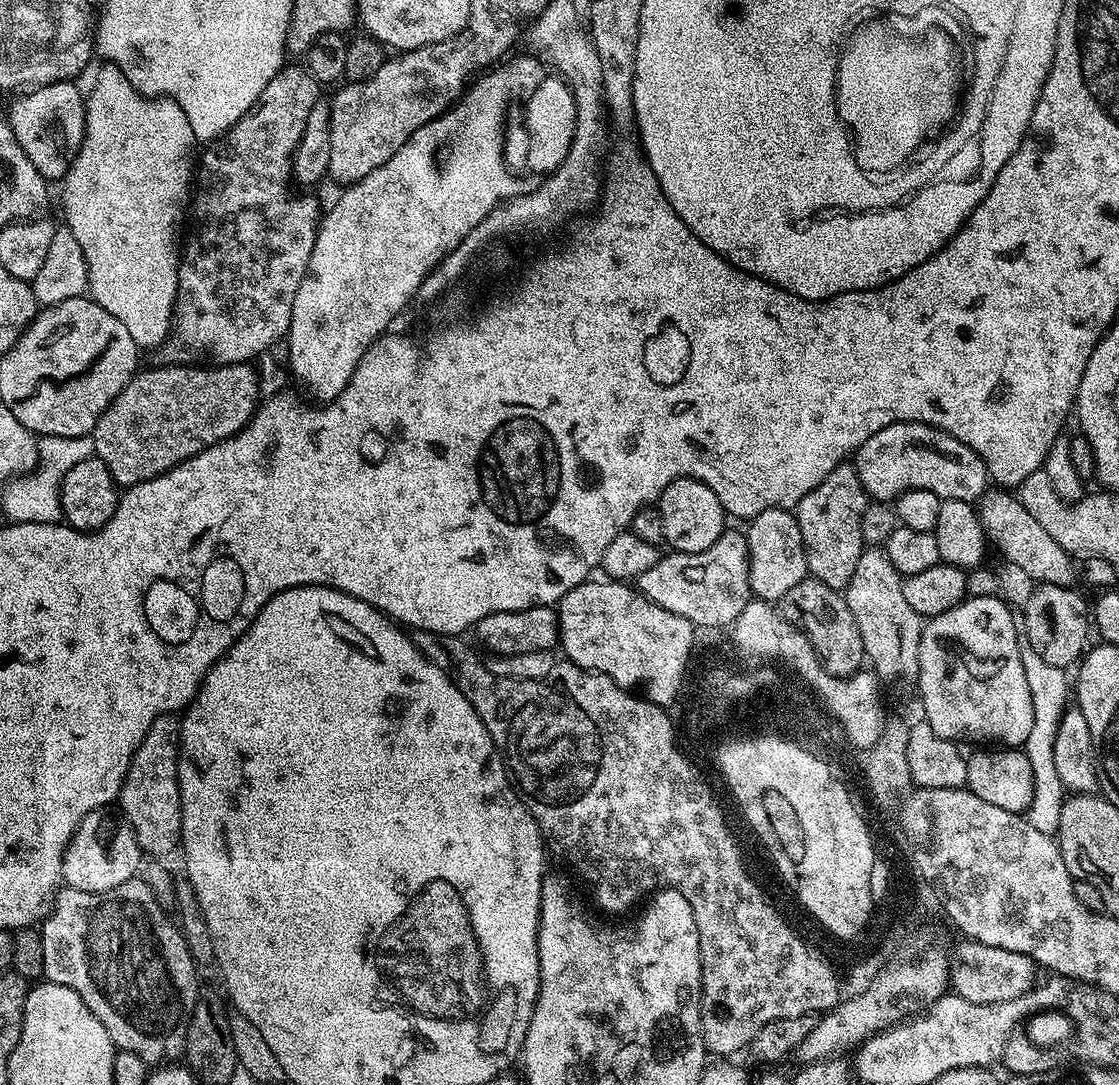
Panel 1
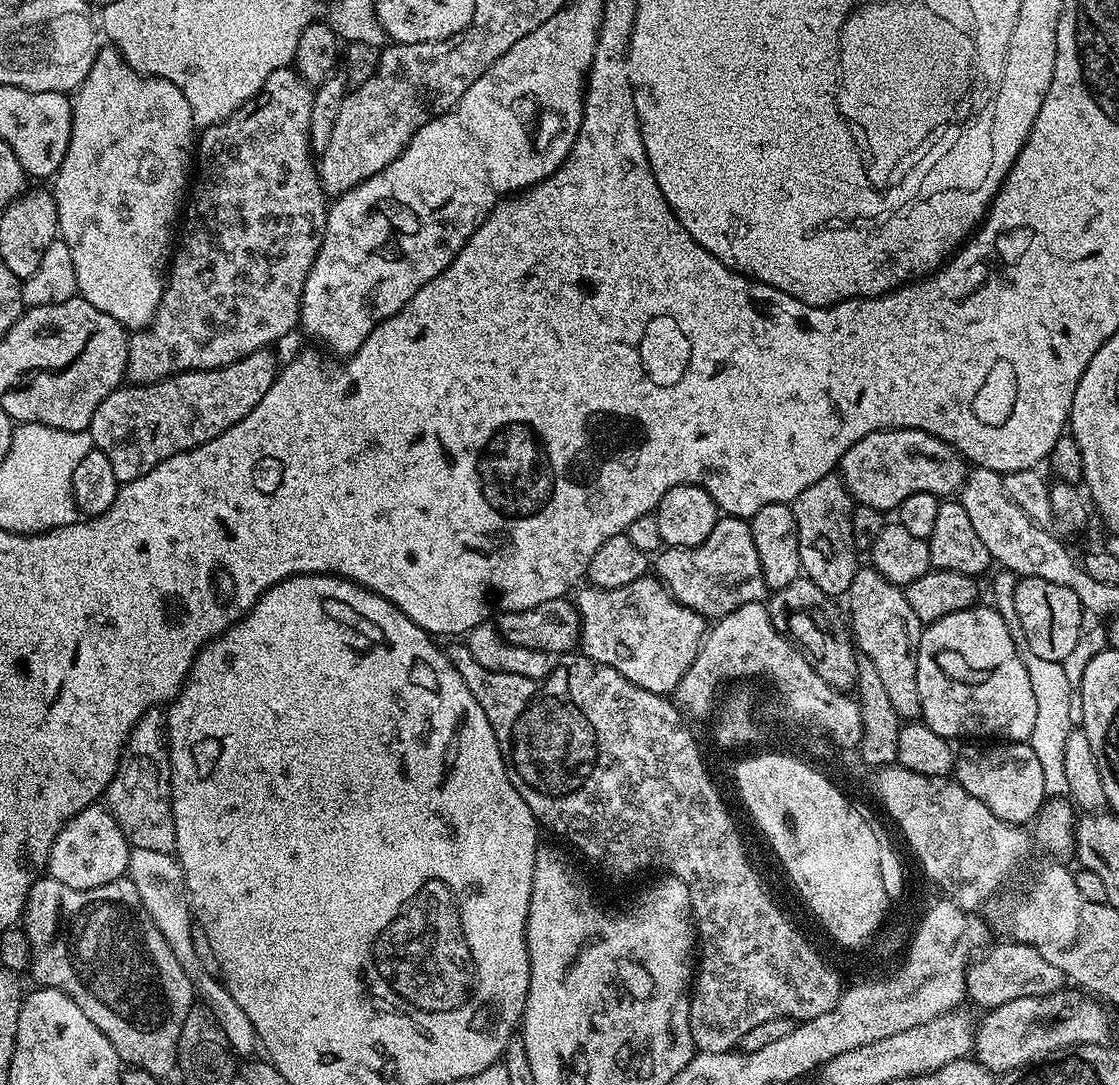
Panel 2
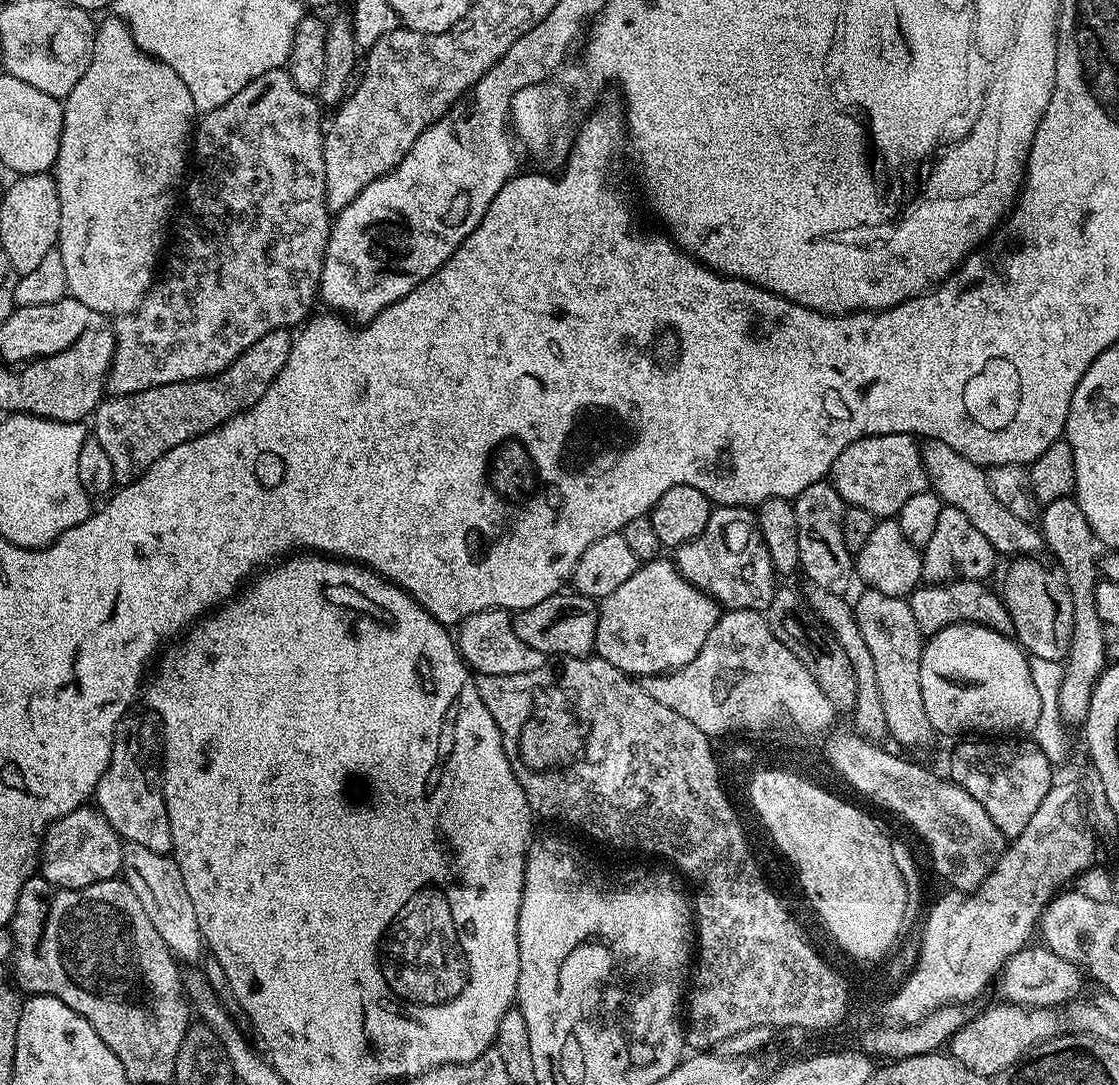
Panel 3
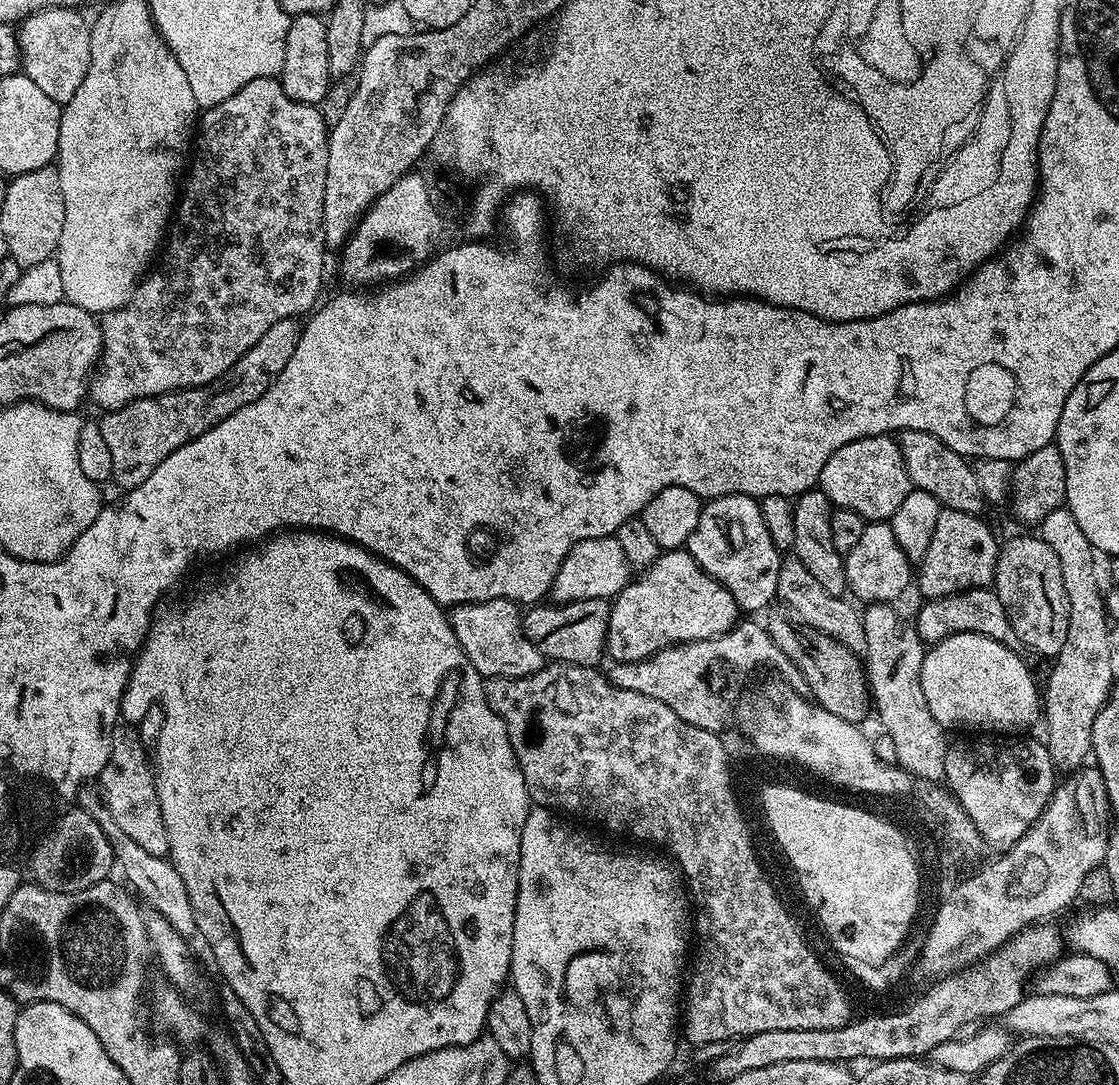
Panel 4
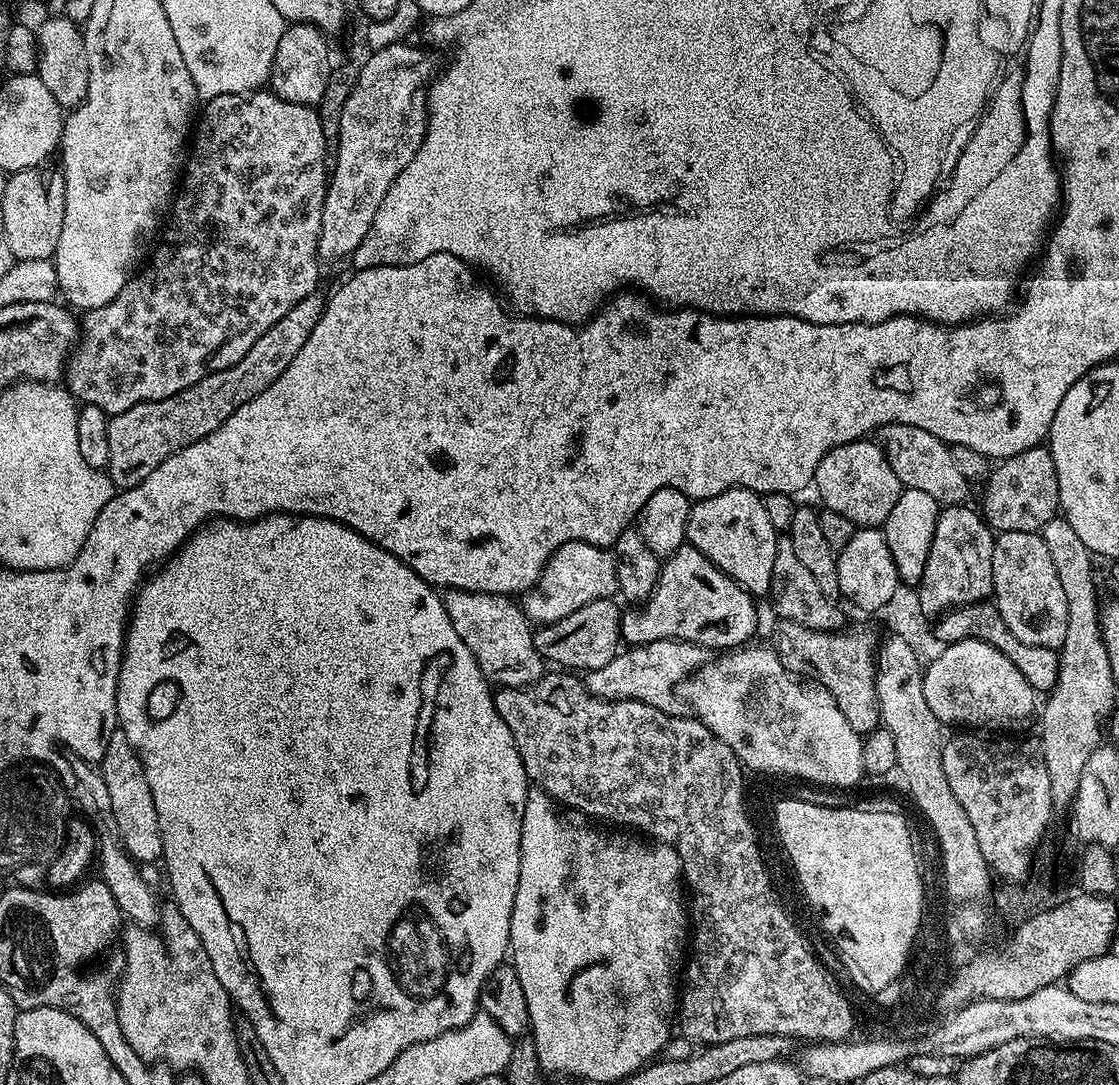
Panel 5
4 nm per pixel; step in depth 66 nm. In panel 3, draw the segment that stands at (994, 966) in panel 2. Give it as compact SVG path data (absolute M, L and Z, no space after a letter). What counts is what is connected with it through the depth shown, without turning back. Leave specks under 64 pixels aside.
M1025 946L1019 948L1013 956L1005 961L998 973L1000 992L1009 1004L1023 1004L1030 1008L1055 1009L1056 1004L1067 1006L1085 991L1085 973L1081 972L1074 962L1066 962L1066 958L1058 958L1049 948L1043 946Z

